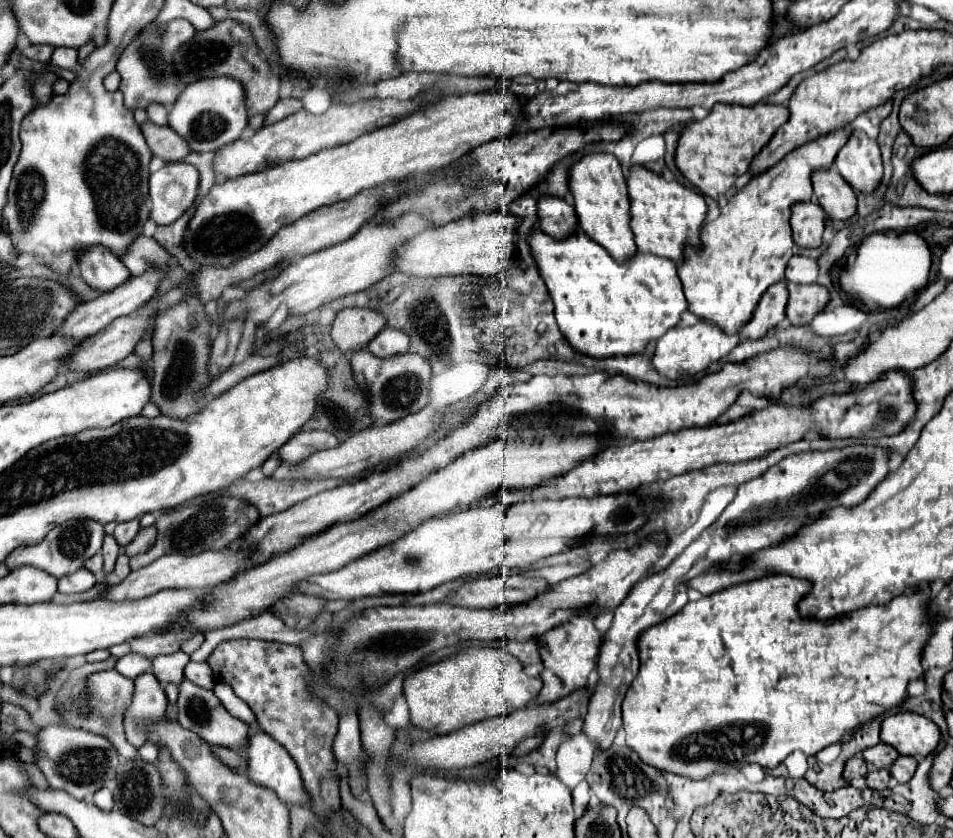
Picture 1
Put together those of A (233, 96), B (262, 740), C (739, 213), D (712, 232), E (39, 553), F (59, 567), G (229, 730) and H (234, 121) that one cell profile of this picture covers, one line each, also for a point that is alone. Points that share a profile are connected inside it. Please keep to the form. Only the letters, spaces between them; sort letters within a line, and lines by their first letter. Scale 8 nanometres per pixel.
A H
B
C D
E F
G

